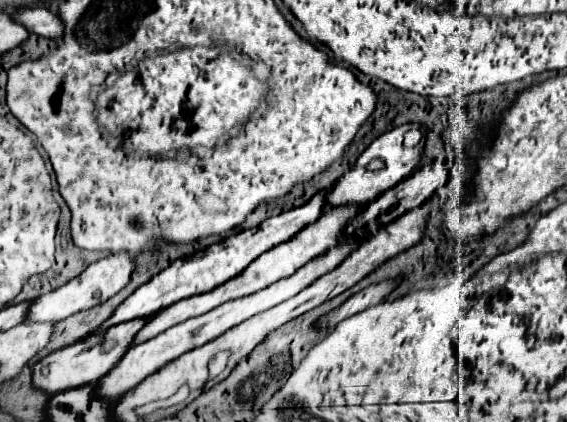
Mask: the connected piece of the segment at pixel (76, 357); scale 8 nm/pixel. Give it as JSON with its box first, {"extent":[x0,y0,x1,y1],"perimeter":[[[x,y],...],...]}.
{"extent":[31,318,145,394],"perimeter":[[[145,318],[129,320],[125,324],[117,324],[113,328],[95,332],[95,334],[87,336],[85,340],[81,340],[73,346],[67,346],[67,348],[61,348],[61,350],[55,350],[55,352],[47,354],[43,360],[39,360],[33,366],[31,386],[37,388],[37,390],[43,390],[47,394],[55,394],[55,392],[61,392],[61,390],[79,388],[79,386],[91,384],[93,380],[99,380],[129,350],[129,344],[131,344],[135,332],[141,328],[141,324],[145,324]]]}

